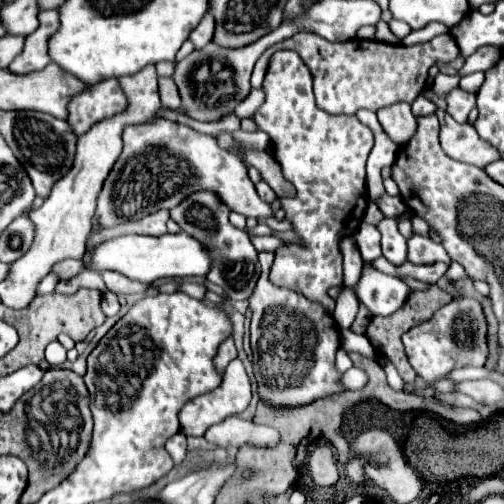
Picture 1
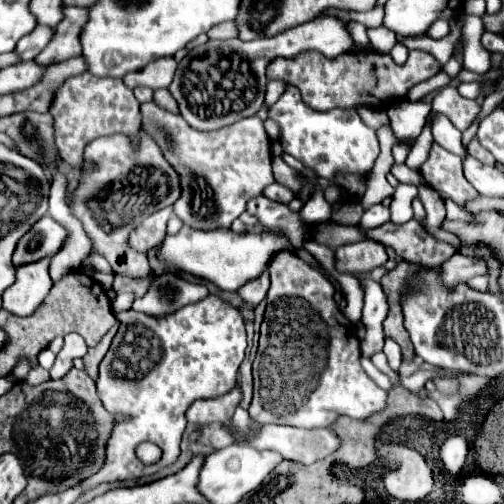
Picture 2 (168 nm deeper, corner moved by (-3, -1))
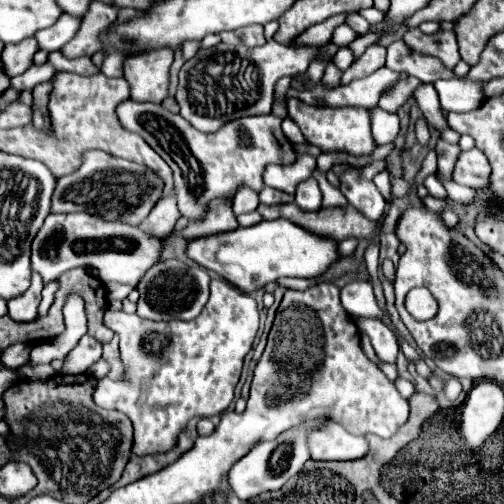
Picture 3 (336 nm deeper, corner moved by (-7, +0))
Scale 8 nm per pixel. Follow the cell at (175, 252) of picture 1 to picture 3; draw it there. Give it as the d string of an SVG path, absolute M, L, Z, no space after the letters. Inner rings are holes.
M284 218L270 222L262 220L250 228L220 232L220 236L198 236L196 240L186 242L186 256L248 294L284 276L316 278L324 274L334 260L338 260L334 240L306 232Z

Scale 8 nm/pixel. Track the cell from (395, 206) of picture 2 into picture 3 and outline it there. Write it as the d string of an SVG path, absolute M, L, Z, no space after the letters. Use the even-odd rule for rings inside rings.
M387 171L381 172L380 174L377 174L374 179L373 179L374 184L386 198L386 202L388 204L392 204L392 198L391 198L391 184L390 184L390 179L389 179L389 174Z

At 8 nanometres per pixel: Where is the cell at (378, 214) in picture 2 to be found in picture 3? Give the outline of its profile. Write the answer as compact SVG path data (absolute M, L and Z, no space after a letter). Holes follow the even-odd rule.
M356 170L340 176L340 192L356 210L360 210L370 220L380 220L386 214L386 200L374 182L360 178Z

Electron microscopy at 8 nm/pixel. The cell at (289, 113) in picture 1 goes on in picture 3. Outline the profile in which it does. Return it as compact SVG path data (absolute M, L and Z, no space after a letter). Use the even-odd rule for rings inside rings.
M288 98L286 100L286 110L288 110L288 116L302 130L306 142L318 146L324 154L346 152L354 158L360 158L360 156L370 156L378 148L378 144L374 142L374 138L370 134L370 118L368 118L366 108L356 108L356 106L318 108L318 106L310 106L310 104L306 104L298 98Z

